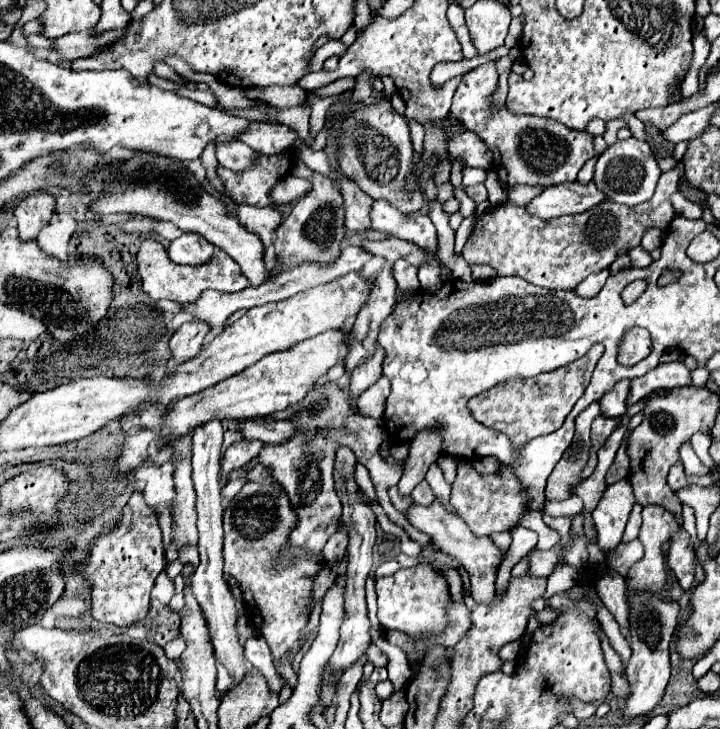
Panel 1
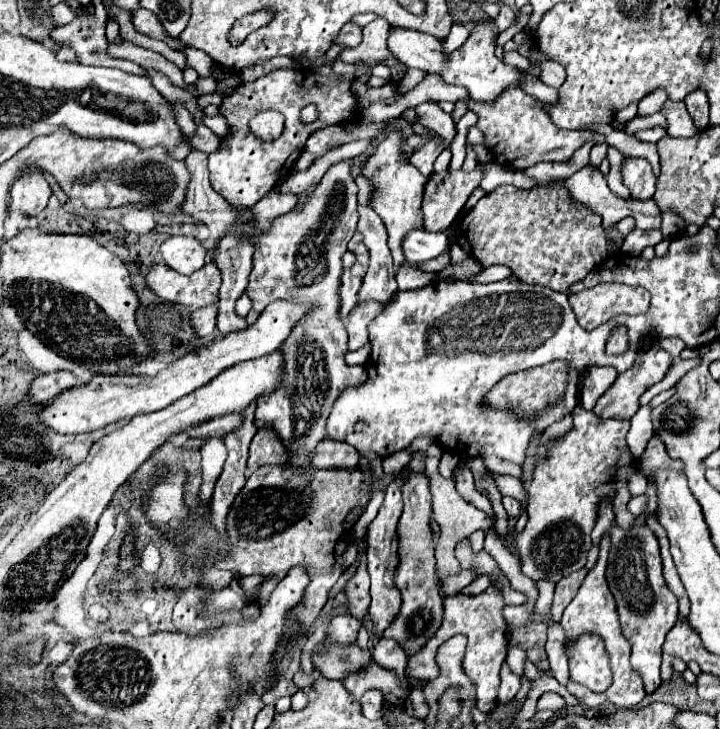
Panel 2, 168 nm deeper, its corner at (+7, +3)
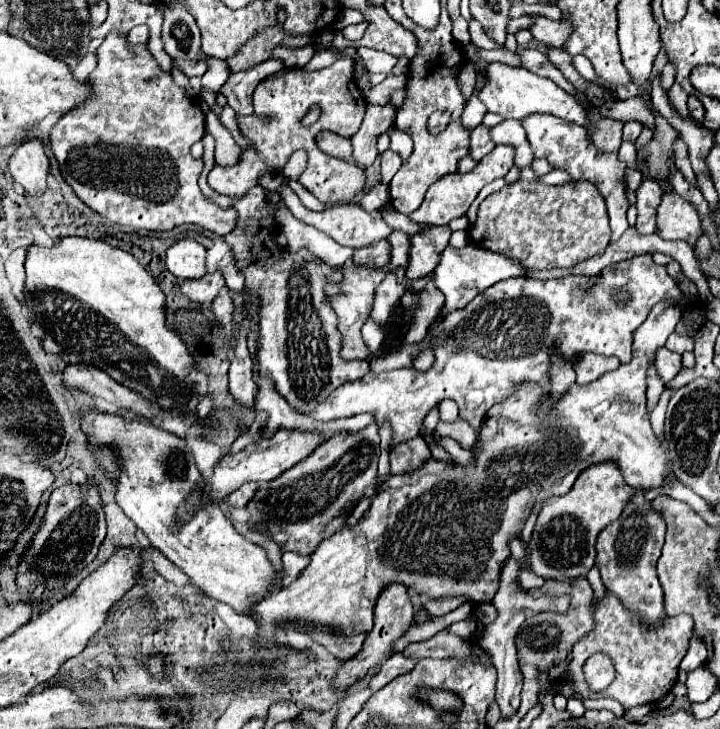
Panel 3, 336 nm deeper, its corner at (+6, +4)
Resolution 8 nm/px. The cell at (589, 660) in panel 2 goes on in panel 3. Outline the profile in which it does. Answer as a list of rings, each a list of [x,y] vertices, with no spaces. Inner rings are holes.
[[[594,654],[584,664],[584,674],[586,674],[586,682],[594,692],[604,690],[614,680],[612,660],[606,654]]]

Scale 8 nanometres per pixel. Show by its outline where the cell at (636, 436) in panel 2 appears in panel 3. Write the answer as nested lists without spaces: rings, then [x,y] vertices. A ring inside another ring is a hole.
[[[650,364],[650,368],[648,368],[646,386],[648,386],[648,412],[652,412],[654,406],[658,404],[658,398],[660,398],[662,390],[664,390],[664,382],[660,380],[660,374],[656,372],[656,364]]]

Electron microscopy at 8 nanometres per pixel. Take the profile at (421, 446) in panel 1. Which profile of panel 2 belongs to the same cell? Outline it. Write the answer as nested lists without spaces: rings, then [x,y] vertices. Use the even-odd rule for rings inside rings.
[[[405,469],[399,475],[395,475],[393,481],[387,485],[383,507],[379,509],[377,517],[371,521],[371,525],[367,529],[367,571],[371,575],[371,607],[369,607],[369,615],[371,615],[371,623],[373,623],[371,631],[377,637],[393,621],[393,617],[397,615],[397,611],[401,607],[401,593],[399,593],[399,589],[395,587],[395,581],[393,581],[393,571],[395,571],[395,567],[399,563],[399,557],[397,557],[397,521],[399,521],[401,511],[403,511],[401,477],[405,477]]]

